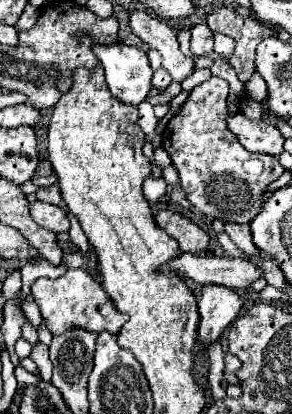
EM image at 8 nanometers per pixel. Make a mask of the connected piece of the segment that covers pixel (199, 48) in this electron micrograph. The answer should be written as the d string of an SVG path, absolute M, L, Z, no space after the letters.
M207 23L191 29L191 51L193 55L209 55L213 51L213 33L207 29Z

